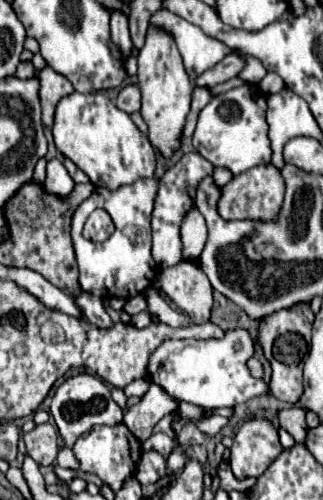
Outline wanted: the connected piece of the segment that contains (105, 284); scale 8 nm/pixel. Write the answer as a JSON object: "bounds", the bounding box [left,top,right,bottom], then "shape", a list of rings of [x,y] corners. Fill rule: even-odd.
{"bounds":[72,179,158,299],"shape":[[[138,179],[132,185],[124,185],[116,191],[108,191],[106,187],[98,187],[86,201],[80,203],[72,215],[72,241],[76,251],[76,261],[80,269],[80,287],[92,295],[102,299],[118,297],[130,299],[150,287],[156,277],[156,263],[152,263],[150,255],[150,217],[152,207],[156,203],[156,187],[158,179]],[[130,193],[130,195],[116,195]],[[124,203],[124,205],[122,205]],[[95,209],[107,211],[116,225],[110,241],[94,243],[82,237],[82,227]]]}

